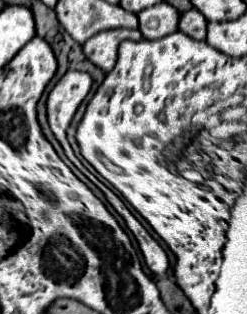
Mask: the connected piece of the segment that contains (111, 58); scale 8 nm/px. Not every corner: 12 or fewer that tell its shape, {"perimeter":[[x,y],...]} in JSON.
{"perimeter":[[111,29],[93,35],[85,55],[109,73],[119,43],[141,41],[141,31]]}

